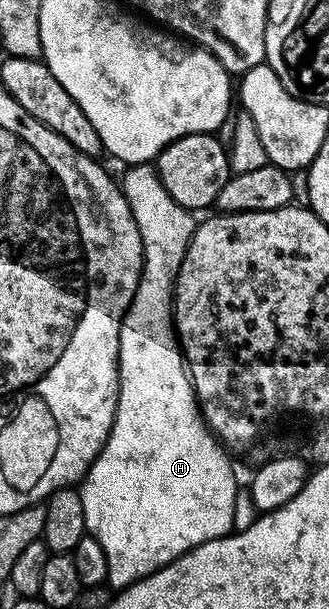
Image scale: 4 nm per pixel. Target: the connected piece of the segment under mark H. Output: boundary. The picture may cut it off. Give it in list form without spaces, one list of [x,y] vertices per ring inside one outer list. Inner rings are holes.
[[[133,164],[126,170],[129,171],[119,178],[119,185],[139,228],[141,275],[119,328],[119,388],[115,420],[99,456],[95,456],[91,468],[79,483],[85,529],[92,538],[99,540],[99,544],[103,544],[103,552],[107,552],[107,582],[117,592],[133,586],[148,574],[162,570],[199,544],[234,533],[235,498],[239,487],[239,481],[233,475],[230,451],[205,425],[205,417],[197,405],[197,394],[189,378],[189,368],[177,341],[177,329],[173,326],[173,286],[177,283],[177,273],[198,219],[171,200],[171,192],[163,188],[156,165]]]

